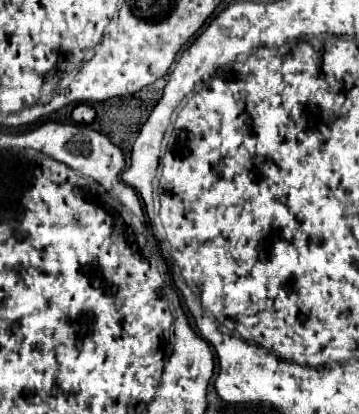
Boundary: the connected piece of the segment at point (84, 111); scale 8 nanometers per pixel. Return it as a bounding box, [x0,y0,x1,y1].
[72,104,94,124]

